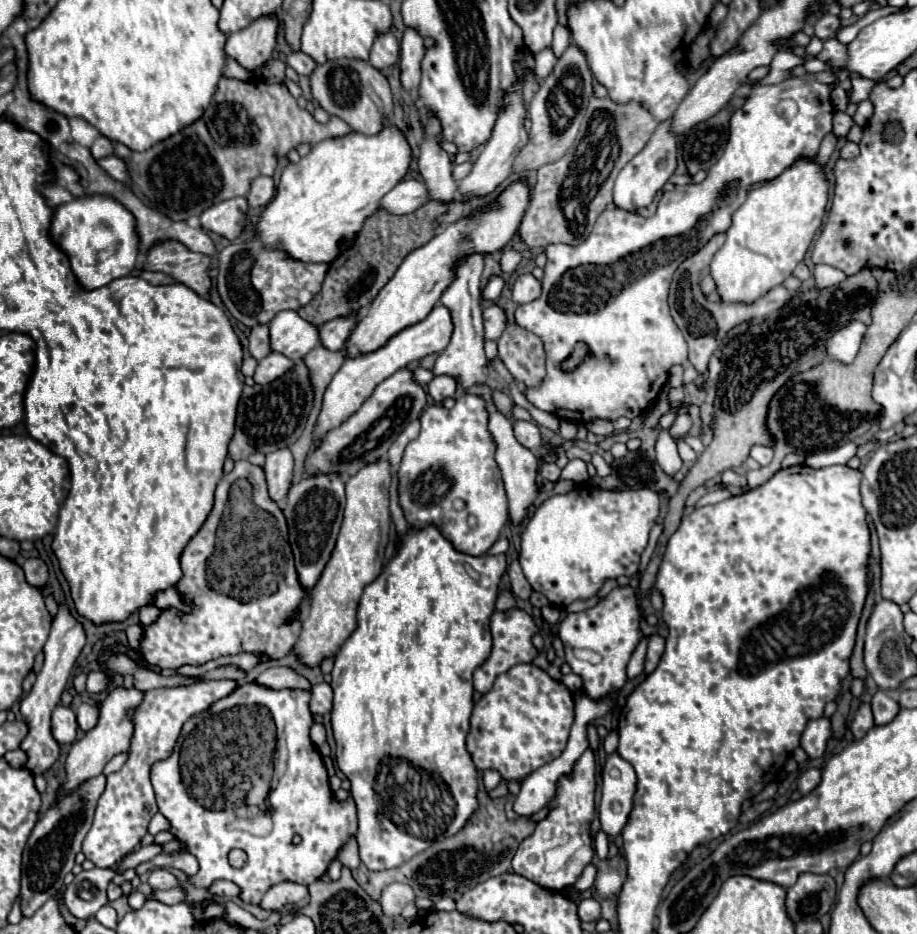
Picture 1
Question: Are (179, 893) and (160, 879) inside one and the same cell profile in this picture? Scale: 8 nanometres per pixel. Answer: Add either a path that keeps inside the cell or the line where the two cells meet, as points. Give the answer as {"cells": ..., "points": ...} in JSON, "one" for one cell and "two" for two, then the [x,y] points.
{"cells":"two","points":[[151,892],[157,890],[170,890],[171,888],[176,888],[178,886]]}

